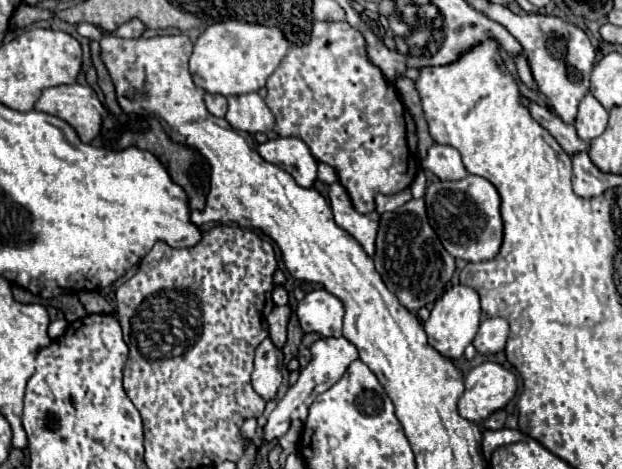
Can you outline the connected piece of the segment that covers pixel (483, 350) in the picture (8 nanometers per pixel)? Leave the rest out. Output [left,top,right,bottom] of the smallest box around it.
[473,318,509,356]

